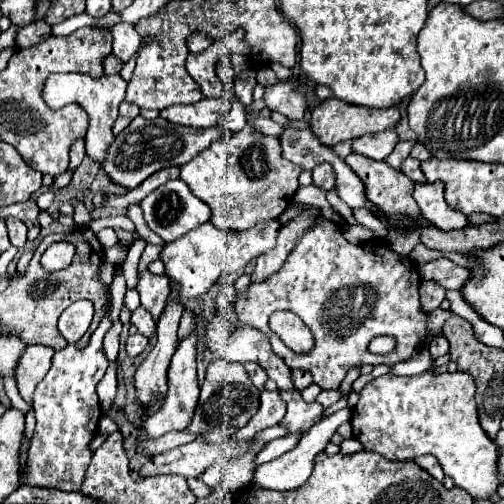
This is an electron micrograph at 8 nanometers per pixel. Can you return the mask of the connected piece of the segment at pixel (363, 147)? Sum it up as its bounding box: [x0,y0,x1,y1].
[352,130,398,160]

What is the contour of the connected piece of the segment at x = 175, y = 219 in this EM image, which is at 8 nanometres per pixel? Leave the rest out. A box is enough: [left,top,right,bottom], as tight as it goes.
[140,178,212,242]

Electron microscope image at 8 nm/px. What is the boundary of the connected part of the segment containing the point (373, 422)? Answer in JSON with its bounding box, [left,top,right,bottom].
[352,372,500,500]

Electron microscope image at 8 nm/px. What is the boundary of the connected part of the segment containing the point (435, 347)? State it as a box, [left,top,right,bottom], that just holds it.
[430,336,448,358]

